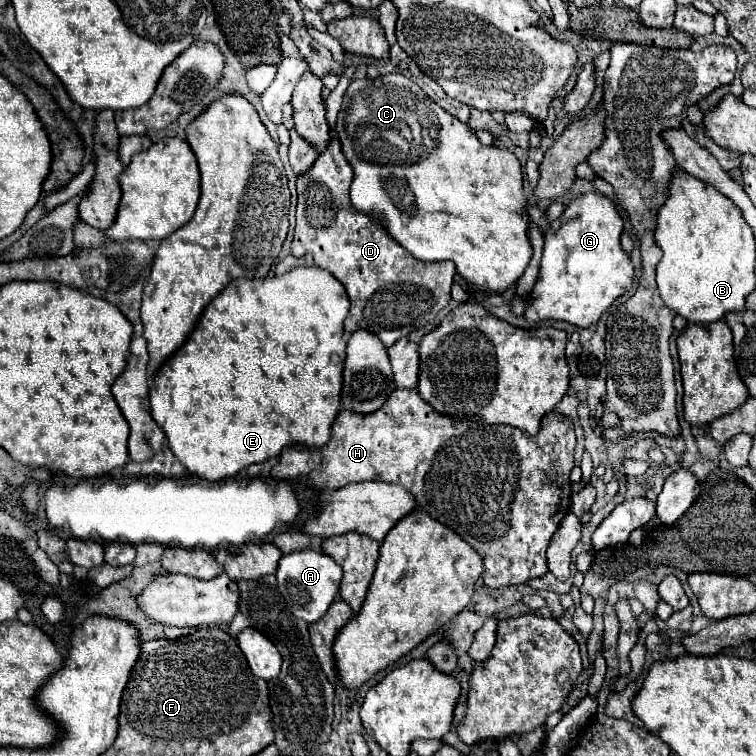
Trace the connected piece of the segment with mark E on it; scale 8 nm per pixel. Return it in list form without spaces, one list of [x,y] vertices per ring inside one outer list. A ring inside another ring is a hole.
[[[295,267],[293,271],[281,275],[281,277],[265,277],[265,279],[235,279],[231,281],[203,311],[201,319],[197,321],[197,327],[191,333],[191,339],[171,357],[163,363],[163,369],[157,371],[153,385],[149,389],[149,405],[151,405],[151,417],[157,421],[157,425],[165,431],[169,449],[179,459],[179,463],[209,481],[219,481],[225,477],[237,475],[241,469],[263,463],[271,457],[277,457],[285,447],[303,445],[307,449],[323,447],[327,445],[327,439],[331,437],[331,423],[335,421],[341,405],[341,387],[343,387],[343,363],[345,363],[345,335],[343,335],[343,321],[349,313],[349,297],[345,287],[325,269],[321,267]]]

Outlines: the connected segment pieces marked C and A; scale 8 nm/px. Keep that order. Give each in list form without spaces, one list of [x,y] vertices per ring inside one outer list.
[[[387,73],[383,77],[377,79],[355,79],[351,81],[349,89],[345,91],[343,97],[343,107],[339,111],[339,119],[337,125],[333,129],[339,135],[339,141],[343,145],[343,153],[349,159],[353,171],[355,171],[355,179],[351,185],[351,201],[353,207],[373,219],[381,217],[383,227],[389,231],[389,235],[403,245],[413,257],[421,259],[421,261],[453,261],[457,267],[457,273],[467,279],[471,285],[477,285],[481,289],[493,291],[493,293],[503,293],[505,289],[513,287],[519,277],[523,275],[525,267],[529,265],[529,259],[533,255],[533,247],[529,243],[529,213],[527,213],[527,197],[523,193],[523,175],[521,175],[521,163],[517,159],[515,153],[511,153],[505,147],[487,147],[483,143],[479,143],[475,131],[461,123],[457,117],[449,115],[447,111],[443,111],[435,101],[427,99],[427,95],[423,93],[423,89],[413,83],[411,79],[407,79],[401,73]]]
[[[305,549],[305,551],[287,553],[279,559],[277,587],[283,595],[289,611],[297,619],[303,619],[307,623],[319,621],[327,613],[329,605],[333,603],[333,599],[339,591],[339,583],[341,583],[341,567],[331,557],[327,557],[325,553]]]

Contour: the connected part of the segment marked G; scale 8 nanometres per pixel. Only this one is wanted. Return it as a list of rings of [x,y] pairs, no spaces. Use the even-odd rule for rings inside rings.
[[[585,193],[571,201],[545,237],[541,273],[529,295],[525,319],[531,323],[557,319],[581,329],[595,325],[603,311],[633,287],[635,267],[621,247],[621,233],[623,219],[609,197]],[[561,269],[565,275],[559,273]]]

